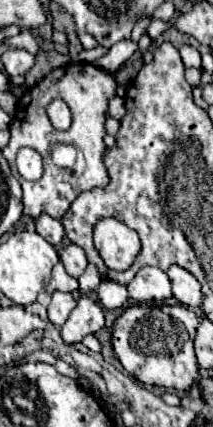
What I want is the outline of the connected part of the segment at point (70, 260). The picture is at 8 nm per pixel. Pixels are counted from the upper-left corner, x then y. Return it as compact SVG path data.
M69 244L67 248L59 248L59 256L61 256L61 262L63 262L69 276L79 278L85 272L87 258L85 258L83 248L79 248L77 244Z

